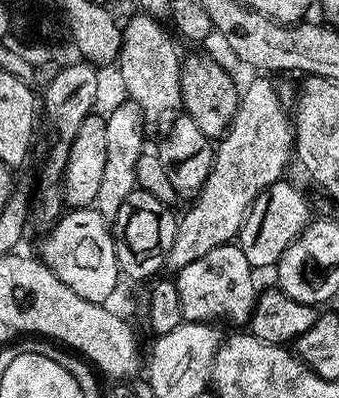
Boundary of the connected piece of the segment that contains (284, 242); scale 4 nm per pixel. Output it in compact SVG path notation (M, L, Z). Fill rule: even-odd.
M286 178L279 179L255 198L237 236L237 246L241 253L245 253L253 269L274 268L285 249L289 249L293 240L302 235L303 230L312 222L310 201L293 184L287 182Z

